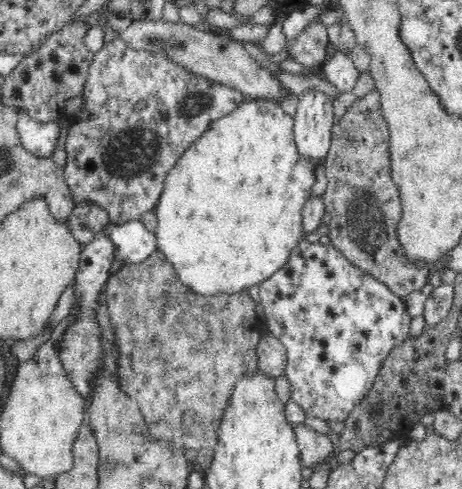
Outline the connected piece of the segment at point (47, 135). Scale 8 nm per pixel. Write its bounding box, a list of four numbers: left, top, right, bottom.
[17,111,59,157]

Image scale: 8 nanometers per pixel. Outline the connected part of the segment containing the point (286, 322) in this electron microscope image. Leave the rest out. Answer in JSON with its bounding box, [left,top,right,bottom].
[259,238,412,423]

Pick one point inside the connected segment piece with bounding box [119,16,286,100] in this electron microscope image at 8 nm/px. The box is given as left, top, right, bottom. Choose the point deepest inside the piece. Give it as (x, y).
(221, 60)

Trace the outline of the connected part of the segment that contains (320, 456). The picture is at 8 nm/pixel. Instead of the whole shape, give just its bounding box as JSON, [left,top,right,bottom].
[295,424,334,468]

